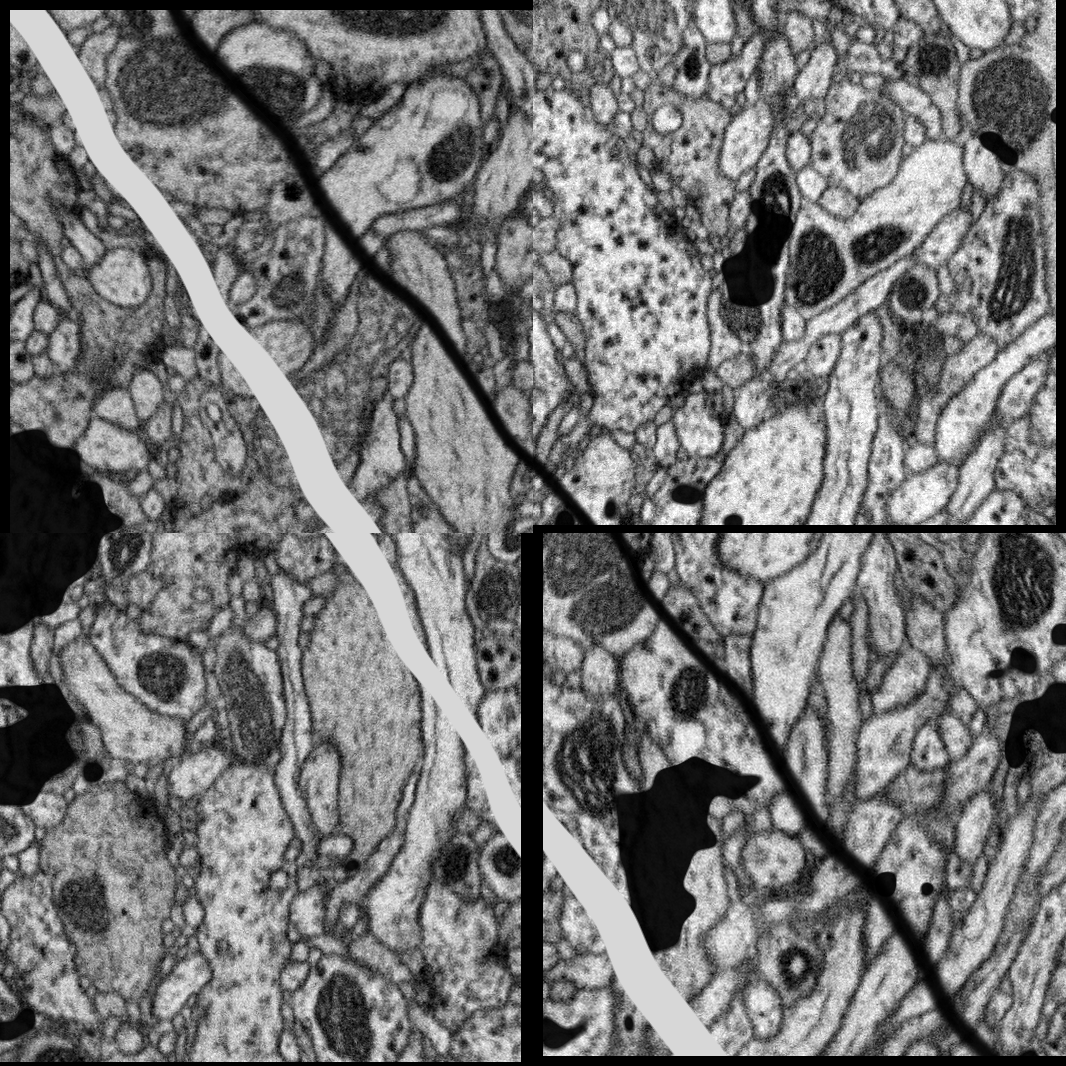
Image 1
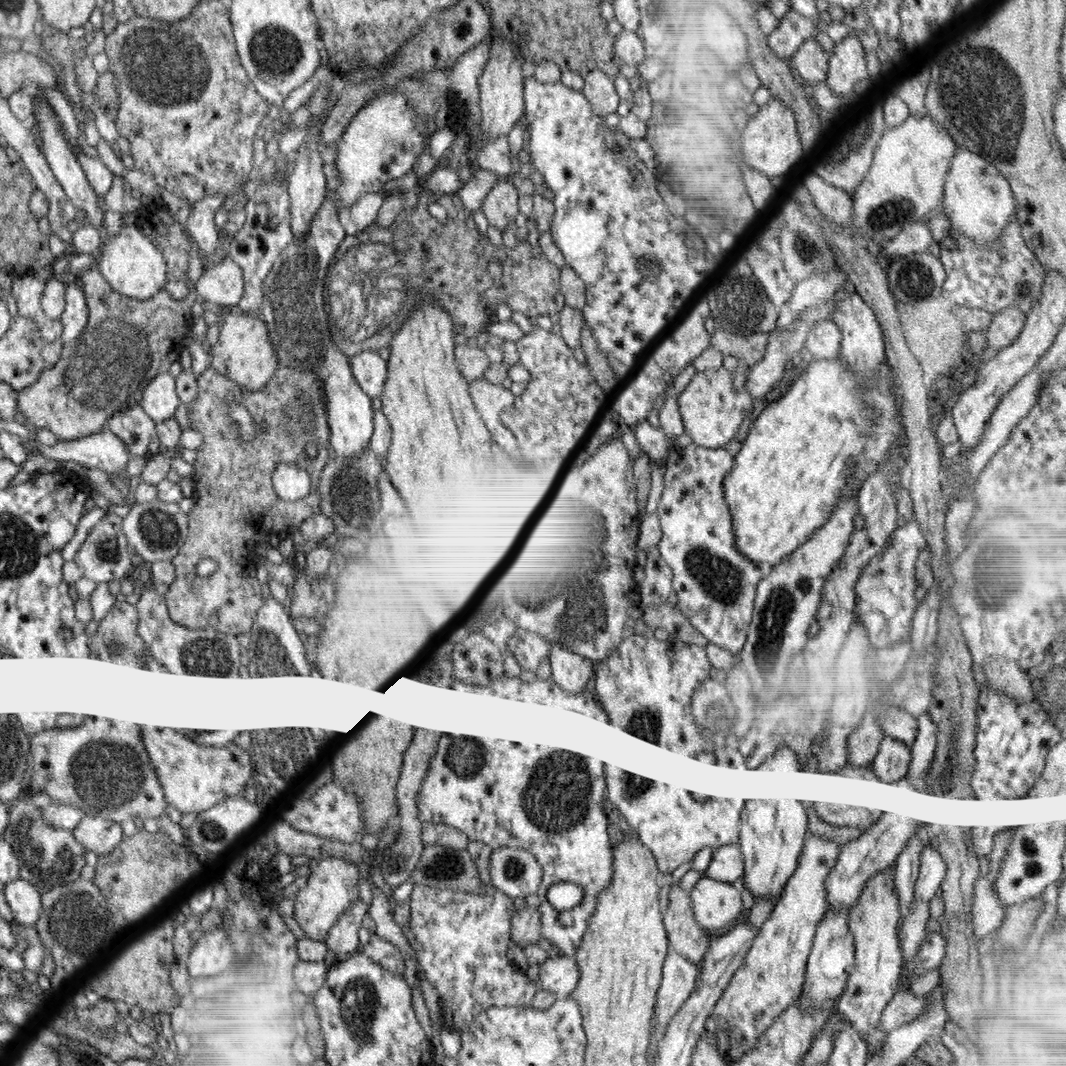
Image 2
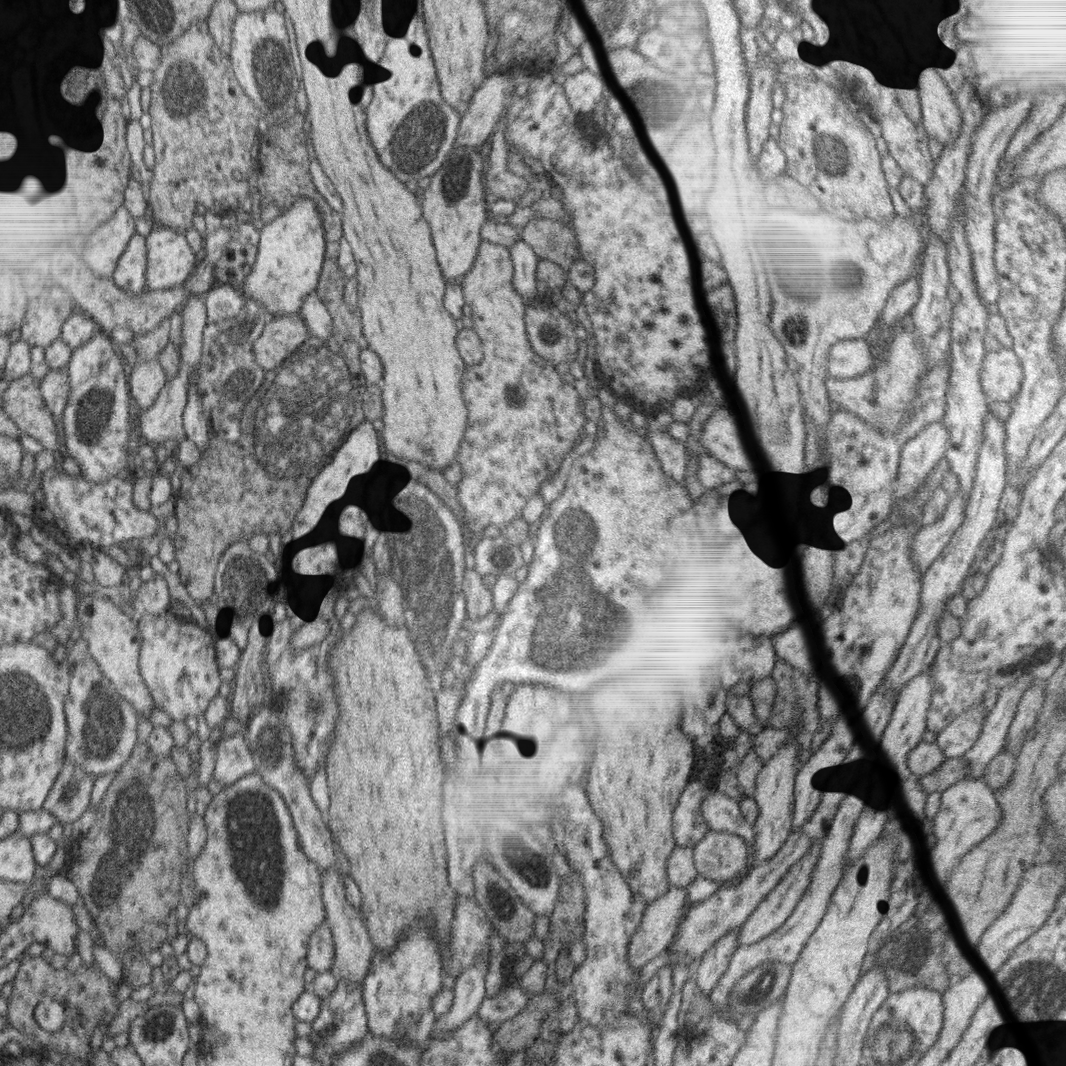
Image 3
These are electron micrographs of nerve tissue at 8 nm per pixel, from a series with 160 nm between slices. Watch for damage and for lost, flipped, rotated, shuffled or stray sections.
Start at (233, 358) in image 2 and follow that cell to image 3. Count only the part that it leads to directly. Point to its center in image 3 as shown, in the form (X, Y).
(284, 335)

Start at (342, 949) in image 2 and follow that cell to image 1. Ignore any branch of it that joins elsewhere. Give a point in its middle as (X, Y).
(354, 889)

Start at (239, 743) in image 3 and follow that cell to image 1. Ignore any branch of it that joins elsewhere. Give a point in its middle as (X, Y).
(197, 772)

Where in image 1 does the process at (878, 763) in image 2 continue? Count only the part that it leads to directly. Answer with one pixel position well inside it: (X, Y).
(929, 753)

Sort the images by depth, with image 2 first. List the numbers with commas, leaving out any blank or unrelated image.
2, 1, 3

